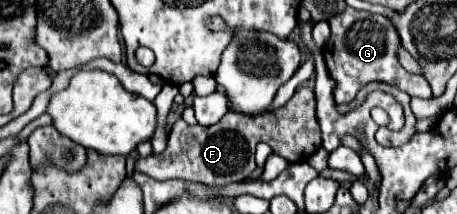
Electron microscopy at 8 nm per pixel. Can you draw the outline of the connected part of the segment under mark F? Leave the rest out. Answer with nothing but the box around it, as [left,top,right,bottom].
[136,87,322,185]

